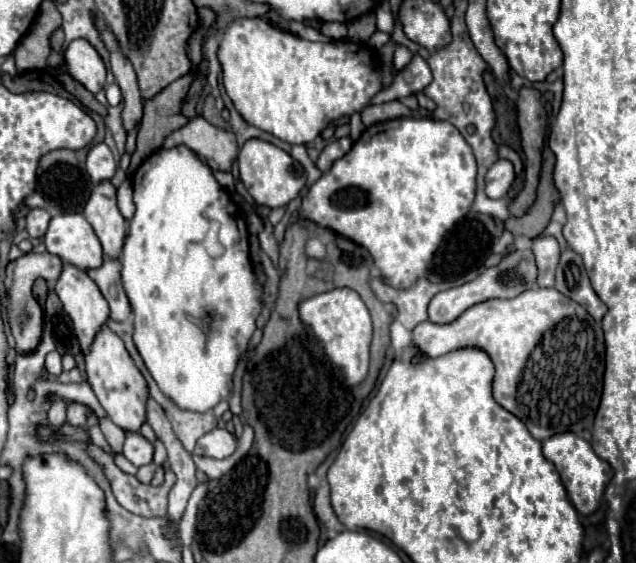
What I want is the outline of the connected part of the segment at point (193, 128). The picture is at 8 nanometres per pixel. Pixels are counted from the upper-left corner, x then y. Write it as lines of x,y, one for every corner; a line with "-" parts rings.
191,119
189,125
173,131
165,143
163,149
173,149
185,145
191,151
199,153
211,169
229,171
233,159
237,157
237,143
235,135
229,131
221,131
201,119

